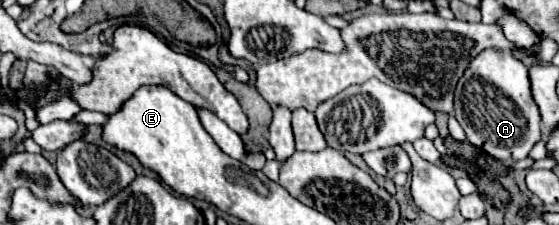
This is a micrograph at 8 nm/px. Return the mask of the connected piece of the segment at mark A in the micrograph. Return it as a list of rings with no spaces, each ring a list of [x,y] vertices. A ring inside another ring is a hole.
[[[482,50],[458,80],[454,106],[456,120],[464,128],[468,142],[496,160],[522,160],[540,140],[540,112],[532,102],[528,68],[508,52]],[[484,82],[492,86],[484,86]]]

